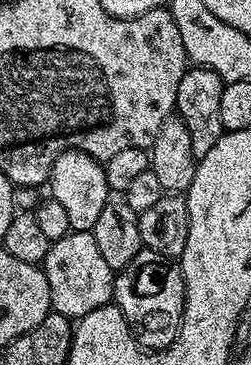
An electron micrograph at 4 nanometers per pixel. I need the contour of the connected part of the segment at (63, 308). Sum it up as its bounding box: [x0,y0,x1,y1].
[43,230,115,320]

